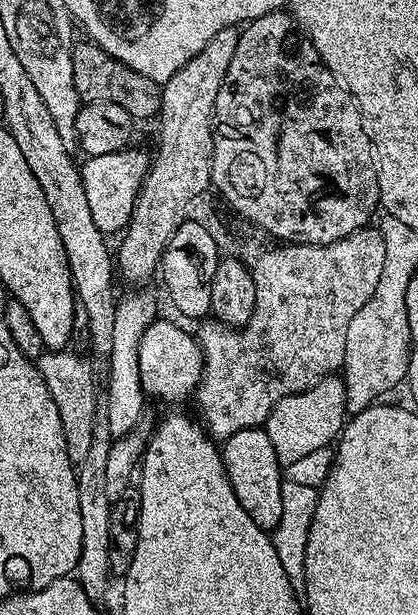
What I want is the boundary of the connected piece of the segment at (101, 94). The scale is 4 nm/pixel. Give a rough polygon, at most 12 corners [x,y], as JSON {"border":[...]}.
{"border":[[90,42],[76,43],[80,101],[154,121],[160,85]]}

